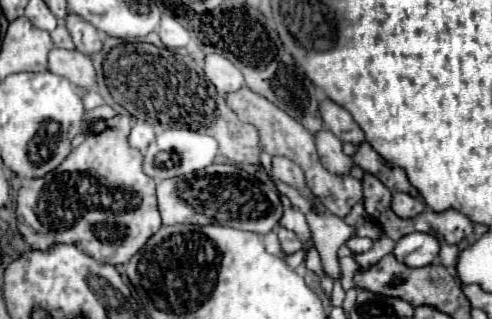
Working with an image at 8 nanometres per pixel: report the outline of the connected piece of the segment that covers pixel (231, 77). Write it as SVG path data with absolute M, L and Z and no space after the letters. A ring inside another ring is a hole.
M216 53L204 57L204 73L216 85L218 93L238 91L238 87L244 85L242 73L226 57Z

